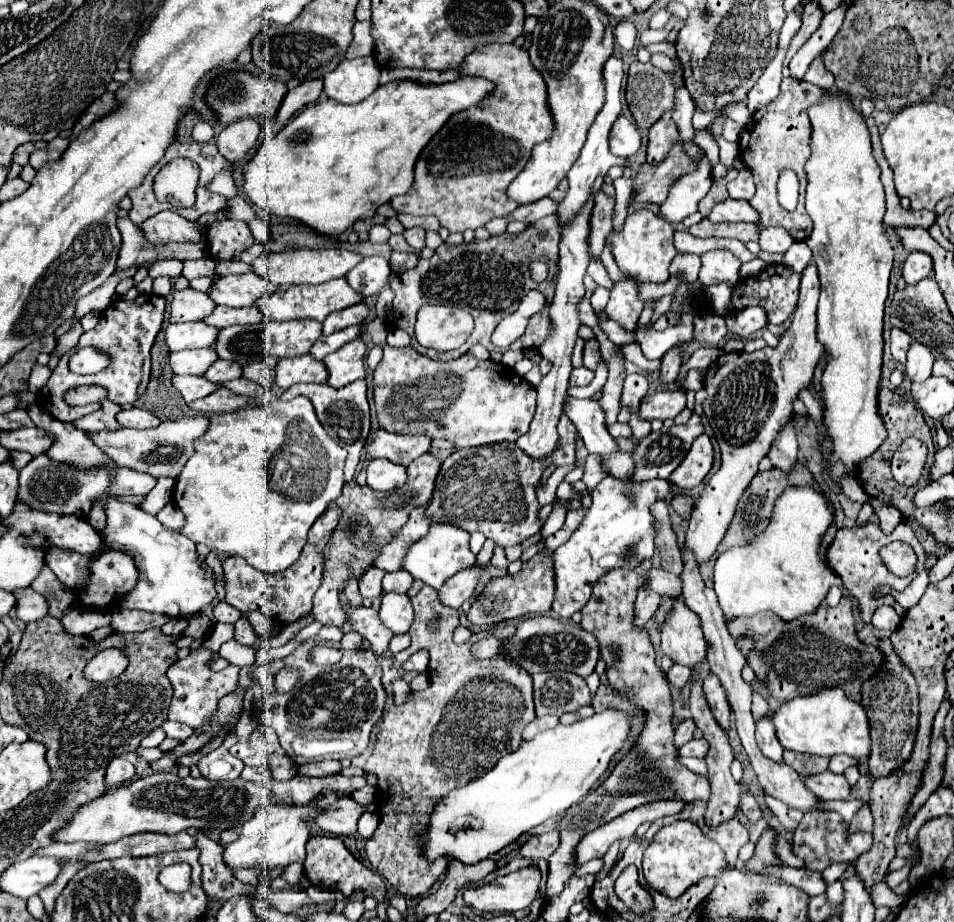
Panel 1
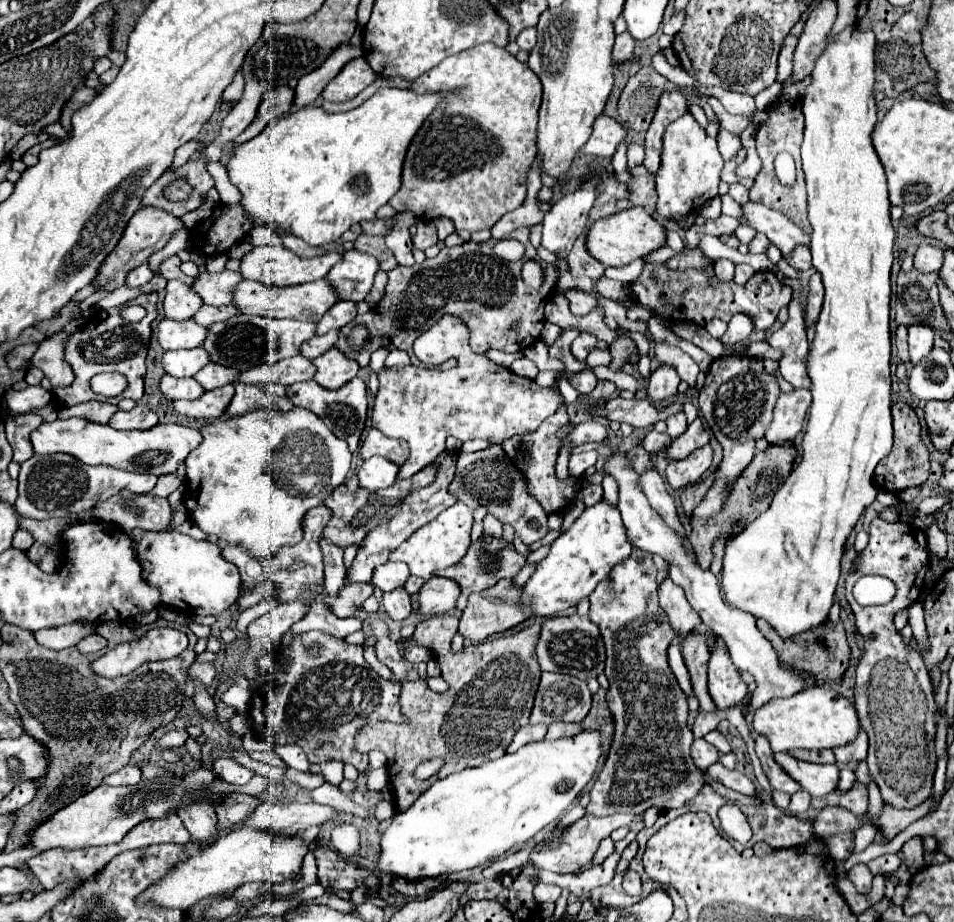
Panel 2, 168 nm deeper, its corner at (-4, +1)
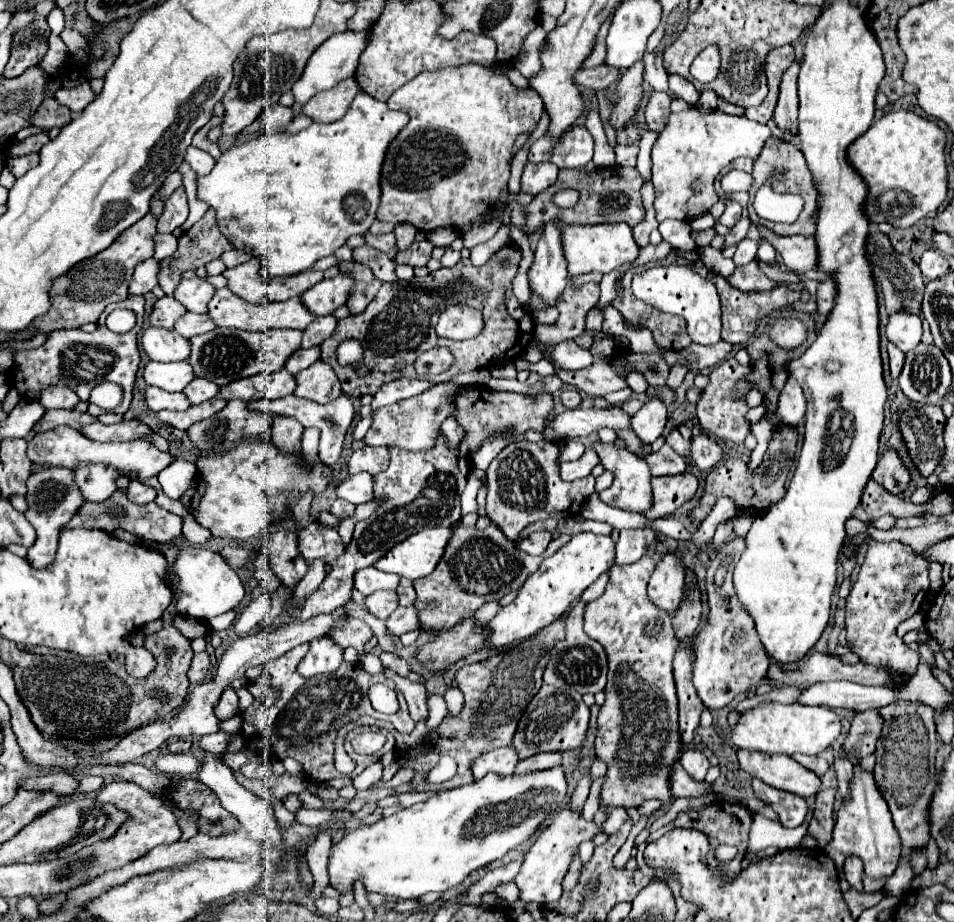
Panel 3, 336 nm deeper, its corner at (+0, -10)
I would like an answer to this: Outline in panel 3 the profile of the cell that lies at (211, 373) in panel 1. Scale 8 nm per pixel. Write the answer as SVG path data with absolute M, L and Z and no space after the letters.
M194 378L186 388L184 394L188 396L188 400L192 404L202 404L210 398L216 398L218 394L218 384L212 384L212 380L204 380L204 378Z

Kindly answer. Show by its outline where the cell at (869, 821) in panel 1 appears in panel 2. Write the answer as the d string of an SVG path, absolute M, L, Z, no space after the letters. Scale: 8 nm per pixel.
M854 781L852 789L842 795L840 807L848 809L854 815L866 813L866 809L868 809L868 789L866 789L866 785L860 783L860 781Z

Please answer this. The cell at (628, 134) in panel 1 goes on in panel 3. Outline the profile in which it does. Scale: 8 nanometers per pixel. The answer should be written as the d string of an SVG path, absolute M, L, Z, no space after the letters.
M576 126L562 136L558 144L552 148L552 162L558 168L584 168L592 162L594 140L588 128Z

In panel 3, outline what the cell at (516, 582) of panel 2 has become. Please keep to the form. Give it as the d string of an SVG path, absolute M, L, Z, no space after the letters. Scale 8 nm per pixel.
M488 602L488 604L484 604L480 610L476 610L476 624L486 624L492 616L496 616L496 612L500 610L502 606L500 606L500 602Z

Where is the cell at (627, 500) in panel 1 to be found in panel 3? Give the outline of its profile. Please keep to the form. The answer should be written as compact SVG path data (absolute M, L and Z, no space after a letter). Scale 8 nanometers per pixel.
M592 532L572 534L570 542L564 544L554 556L546 558L540 568L524 582L514 602L504 606L490 622L490 646L500 648L518 640L534 636L538 630L546 628L558 620L580 596L582 592L598 580L614 564L614 540L610 536L598 536Z

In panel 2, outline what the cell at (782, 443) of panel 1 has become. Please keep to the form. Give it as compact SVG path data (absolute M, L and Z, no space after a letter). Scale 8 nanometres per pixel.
M794 389L792 393L780 393L776 407L774 407L774 417L764 437L776 443L794 441L794 437L802 429L810 401L812 397L808 389Z

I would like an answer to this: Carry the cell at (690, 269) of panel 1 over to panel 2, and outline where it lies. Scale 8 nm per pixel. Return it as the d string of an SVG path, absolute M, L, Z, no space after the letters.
M670 225L666 227L666 245L670 245L674 251L682 251L682 249L684 249L684 241L682 241L682 237L680 237L678 231L672 229Z

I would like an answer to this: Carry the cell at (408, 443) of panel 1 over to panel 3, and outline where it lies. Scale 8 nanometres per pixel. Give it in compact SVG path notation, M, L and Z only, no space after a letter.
M364 446L354 450L348 460L348 472L358 474L362 470L378 474L388 468L388 448L386 446Z

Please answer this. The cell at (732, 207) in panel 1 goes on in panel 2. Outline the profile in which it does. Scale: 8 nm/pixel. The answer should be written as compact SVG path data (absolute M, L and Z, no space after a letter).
M752 201L742 205L742 209L744 217L748 219L748 225L754 231L764 233L782 251L782 255L792 253L798 245L810 245L810 235L804 233L798 225L794 225L780 211L774 211L766 205L758 205Z

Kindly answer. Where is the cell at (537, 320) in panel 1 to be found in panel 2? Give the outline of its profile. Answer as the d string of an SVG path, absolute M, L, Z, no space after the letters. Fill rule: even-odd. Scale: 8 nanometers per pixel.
M520 227L518 231L512 231L510 237L520 239L526 247L524 257L518 263L502 261L494 255L492 247L496 245L496 239L488 239L484 243L466 241L458 247L444 247L434 259L426 259L424 263L416 263L412 267L396 267L388 273L388 285L384 291L384 297L364 315L356 315L352 323L348 323L344 329L340 329L340 337L336 341L336 349L340 349L346 355L348 343L346 335L354 329L354 325L364 323L370 329L370 343L364 347L364 351L356 353L356 361L360 367L370 365L370 353L376 349L400 349L412 355L412 343L420 333L430 329L432 323L436 323L438 315L454 315L458 319L464 317L466 327L470 329L470 347L474 353L482 355L488 349L498 349L504 353L524 351L532 343L540 339L542 327L544 327L544 307L554 291L554 277L556 271L552 265L538 259L534 247L528 239L530 231L528 227ZM536 259L544 271L544 285L532 293L532 287L524 285L522 281L522 265L526 261Z

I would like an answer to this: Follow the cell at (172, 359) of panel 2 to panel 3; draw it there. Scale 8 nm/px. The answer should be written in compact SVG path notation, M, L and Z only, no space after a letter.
M188 360L182 362L148 362L144 370L144 380L150 386L158 386L166 392L182 392L192 380L194 372Z

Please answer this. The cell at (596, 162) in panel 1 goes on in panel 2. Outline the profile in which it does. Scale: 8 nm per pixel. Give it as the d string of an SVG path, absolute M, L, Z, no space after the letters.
M594 171L588 173L592 173L592 179L584 181L576 193L558 199L542 221L542 247L552 251L558 259L568 257L574 241L590 221L588 211L596 199L594 189L598 175L594 175Z

